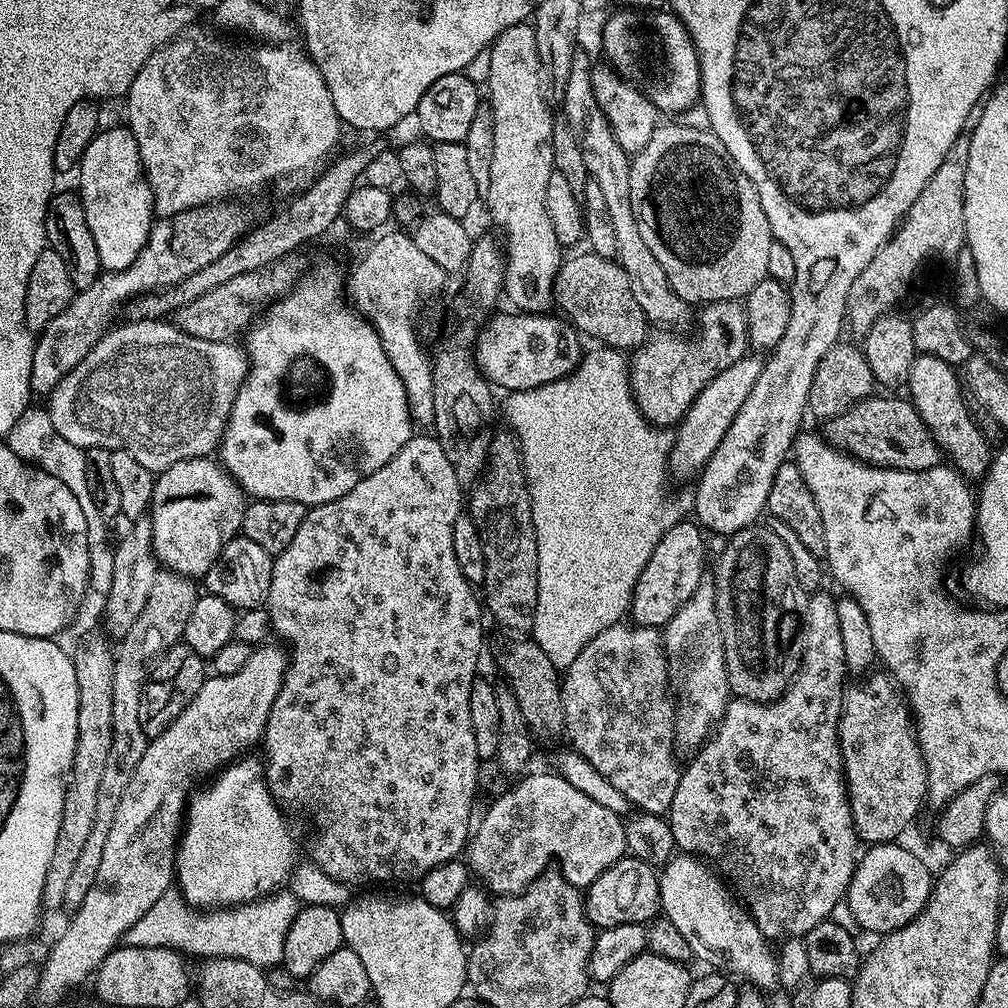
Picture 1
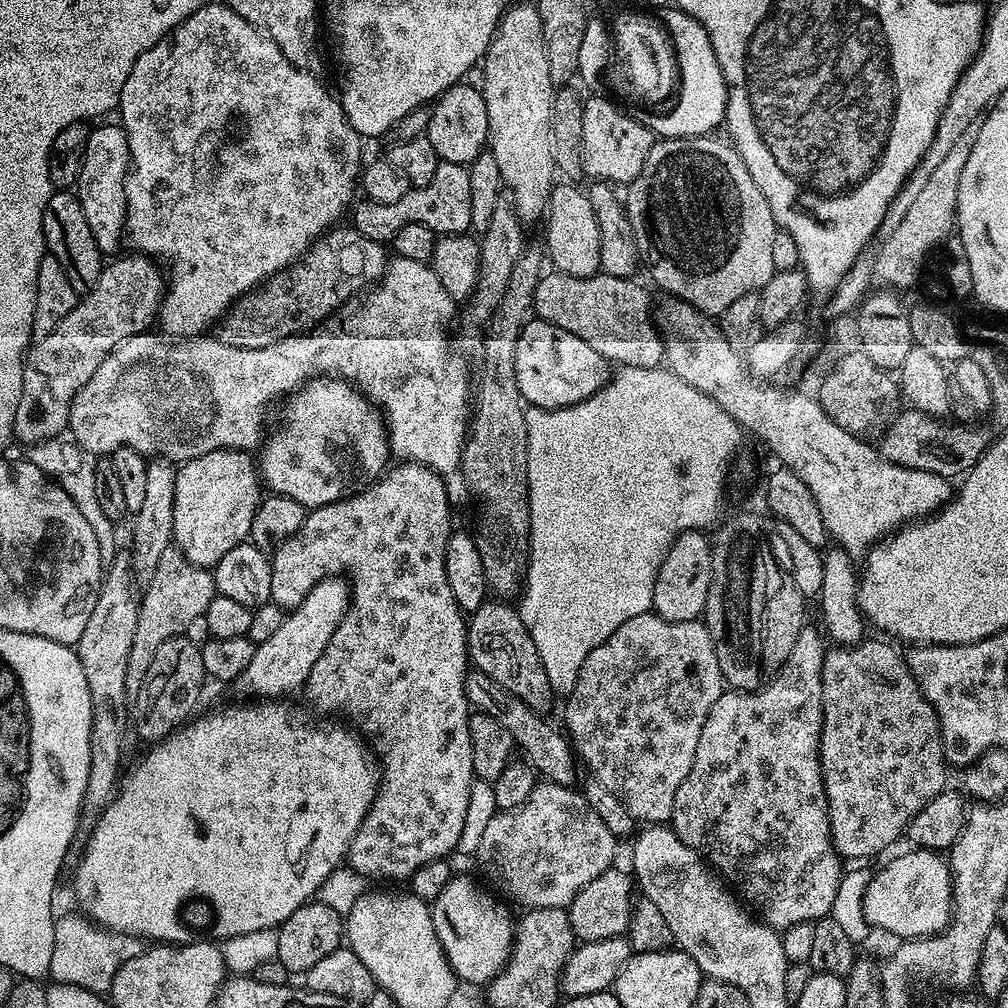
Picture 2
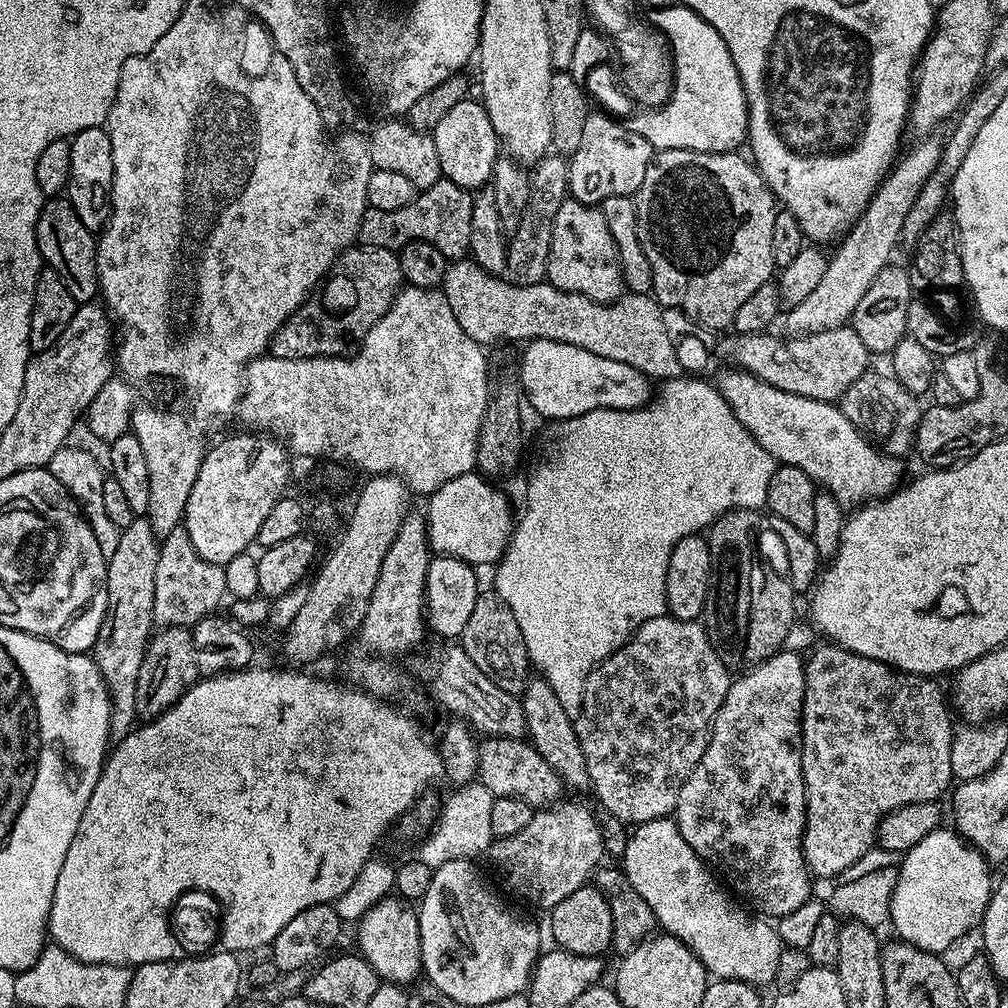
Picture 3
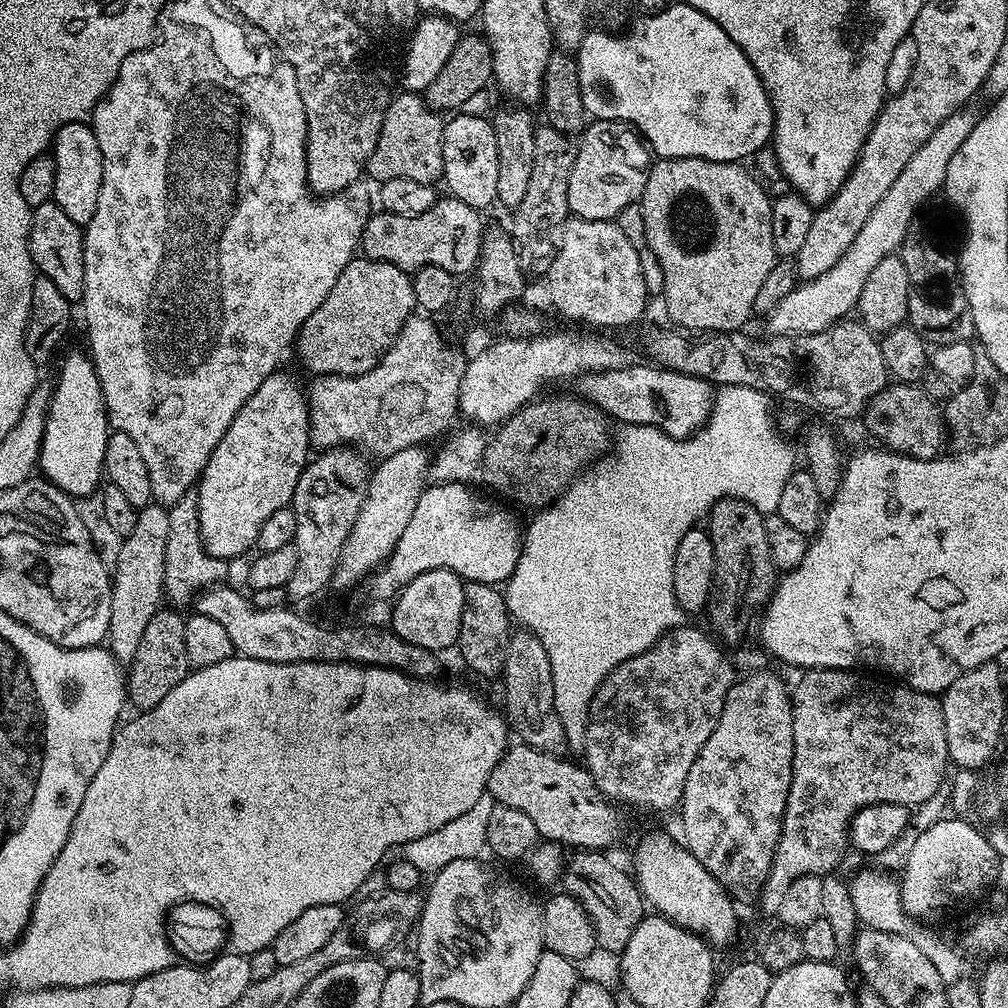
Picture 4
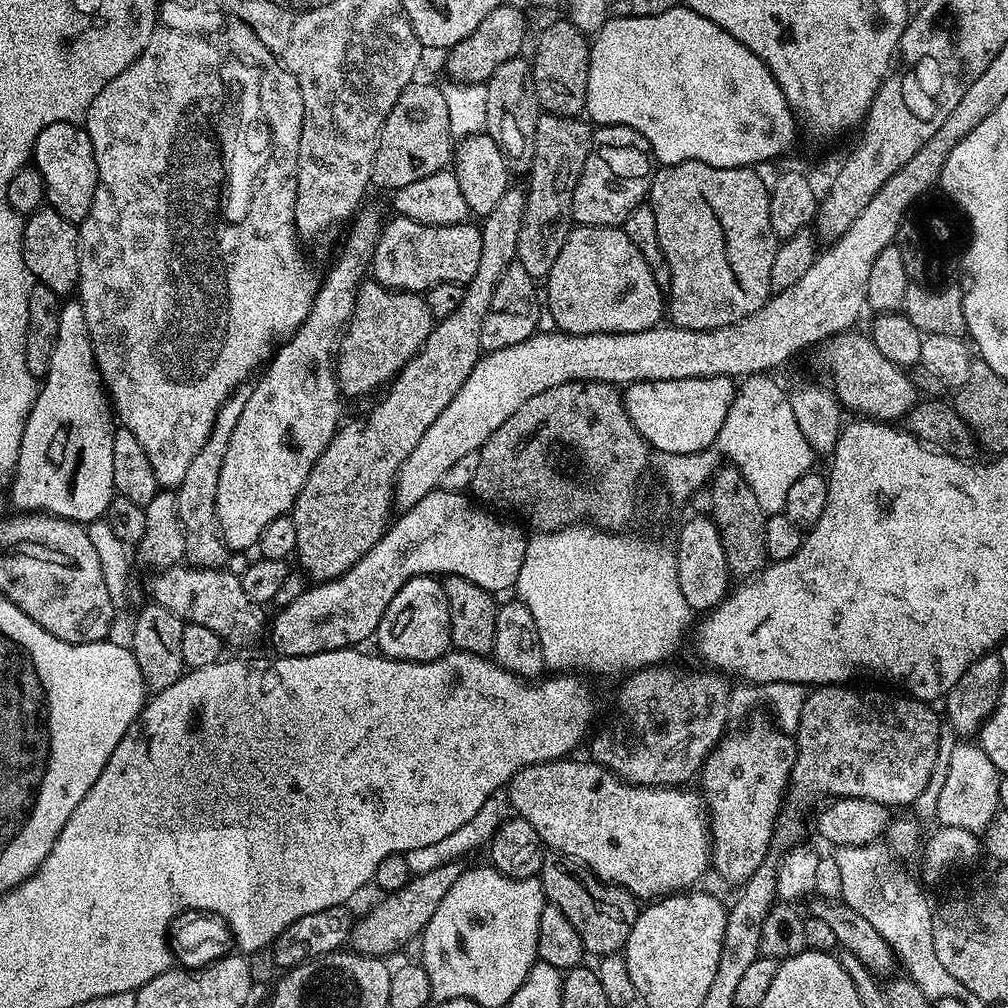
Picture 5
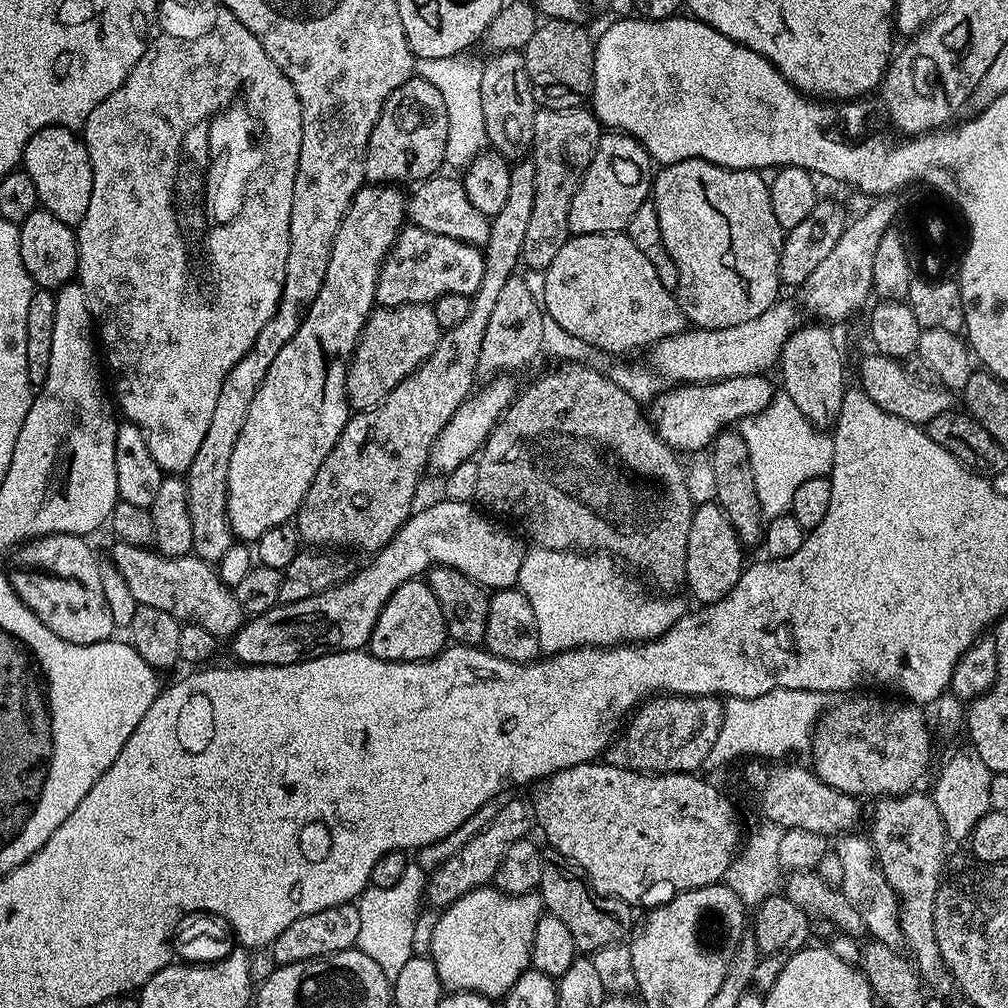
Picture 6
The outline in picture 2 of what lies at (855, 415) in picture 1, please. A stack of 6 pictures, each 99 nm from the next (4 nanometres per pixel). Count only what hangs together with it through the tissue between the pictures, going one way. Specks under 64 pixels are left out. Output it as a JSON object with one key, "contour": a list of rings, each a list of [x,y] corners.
{"contour":[[[901,411],[887,425],[888,433],[878,443],[878,451],[885,460],[903,468],[933,472],[949,478],[963,477],[983,456],[990,443],[990,435],[986,429],[974,428],[976,426],[971,423],[956,422],[952,425],[948,422],[944,418],[927,416],[924,412]]]}

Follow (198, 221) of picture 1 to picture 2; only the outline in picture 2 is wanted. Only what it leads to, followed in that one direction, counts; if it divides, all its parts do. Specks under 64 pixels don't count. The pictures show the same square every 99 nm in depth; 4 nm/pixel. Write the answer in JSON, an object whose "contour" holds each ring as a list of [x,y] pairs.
{"contour":[[[144,254],[131,255],[125,260],[116,260],[113,264],[105,263],[94,290],[77,299],[74,310],[70,310],[70,314],[66,314],[66,318],[62,318],[62,322],[58,322],[58,326],[54,326],[54,330],[46,334],[46,338],[35,341],[29,347],[28,355],[24,357],[22,398],[18,402],[18,414],[14,414],[12,427],[15,439],[20,439],[25,446],[41,444],[44,440],[53,440],[61,435],[67,429],[70,406],[78,390],[86,386],[90,378],[94,378],[94,370],[98,370],[98,366],[102,366],[106,357],[128,336],[136,336],[153,327],[160,310],[160,302],[164,298],[166,276],[155,259]]]}

